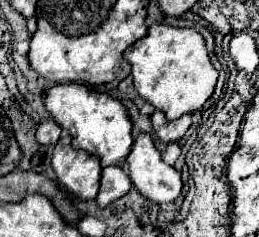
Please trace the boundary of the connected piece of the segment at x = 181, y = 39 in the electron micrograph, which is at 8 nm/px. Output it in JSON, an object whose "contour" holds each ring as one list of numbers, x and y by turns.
{"contour":[[154,23,146,37,124,51,124,59,132,65,134,87,140,97,160,109,168,121,174,121,184,113,200,111,214,93,218,71,208,57,202,35,194,29]]}

